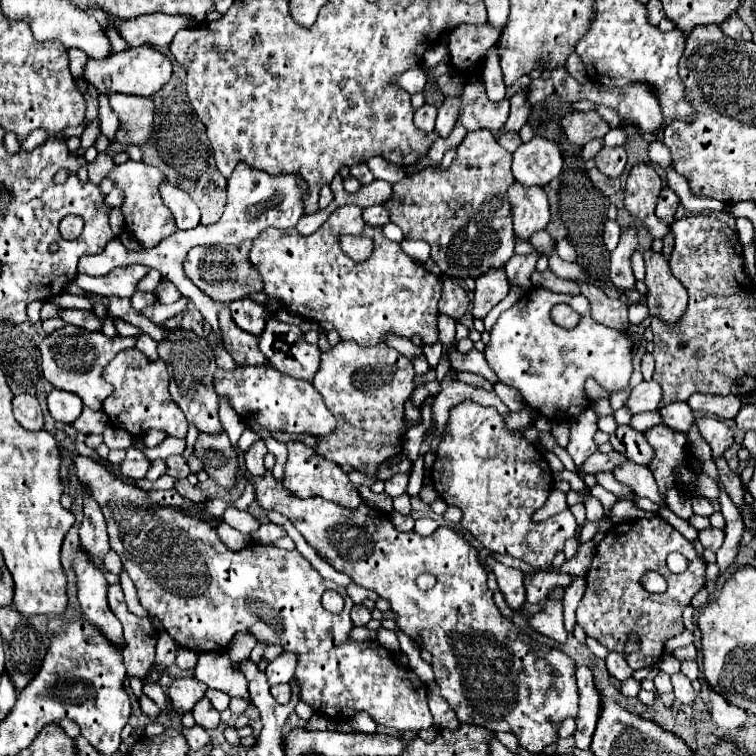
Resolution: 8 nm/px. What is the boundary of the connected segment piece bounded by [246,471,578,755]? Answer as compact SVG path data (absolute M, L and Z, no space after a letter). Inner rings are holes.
M248 471L246 475L248 481L256 485L256 501L260 507L276 509L286 515L324 561L336 571L352 577L356 585L376 591L390 603L392 613L396 613L398 629L402 629L420 649L432 653L436 683L460 723L478 725L492 733L512 733L532 755L540 755L548 745L558 741L562 721L578 713L578 687L574 679L576 663L560 649L538 645L500 613L494 605L492 591L486 585L486 569L478 561L478 551L460 533L450 527L438 527L428 537L422 537L416 531L402 533L392 525L386 513L368 507L366 503L350 511L322 497L296 499L272 477L270 471L266 471L264 477L252 477ZM422 573L436 577L436 585L428 591L420 591L416 585L416 577Z

